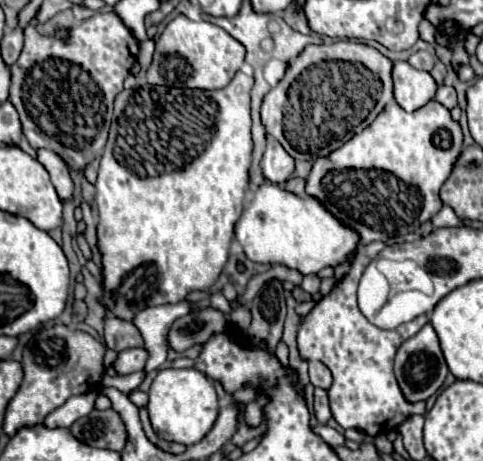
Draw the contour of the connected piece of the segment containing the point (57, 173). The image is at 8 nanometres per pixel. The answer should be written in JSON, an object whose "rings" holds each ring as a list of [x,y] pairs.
{"rings":[[[37,149],[37,159],[41,161],[41,165],[51,175],[51,181],[53,181],[59,197],[61,199],[71,199],[73,181],[69,177],[67,163],[63,163],[63,159],[59,159],[59,155],[55,155],[53,151],[47,151],[47,149]]]}

